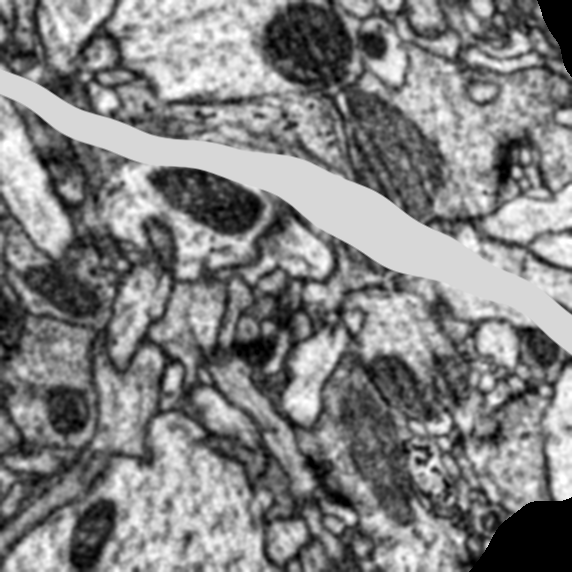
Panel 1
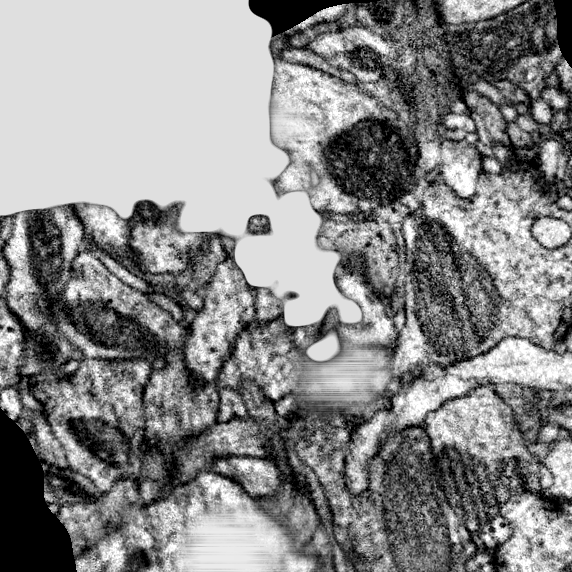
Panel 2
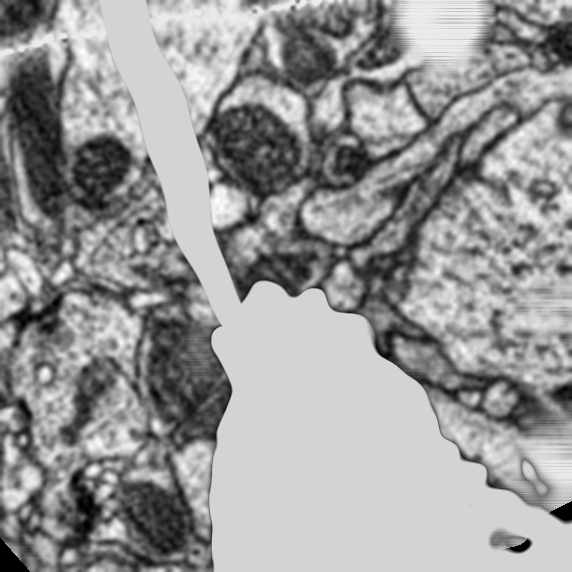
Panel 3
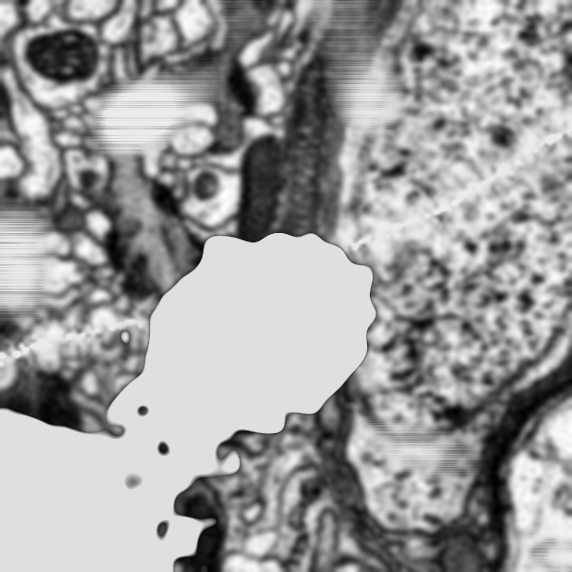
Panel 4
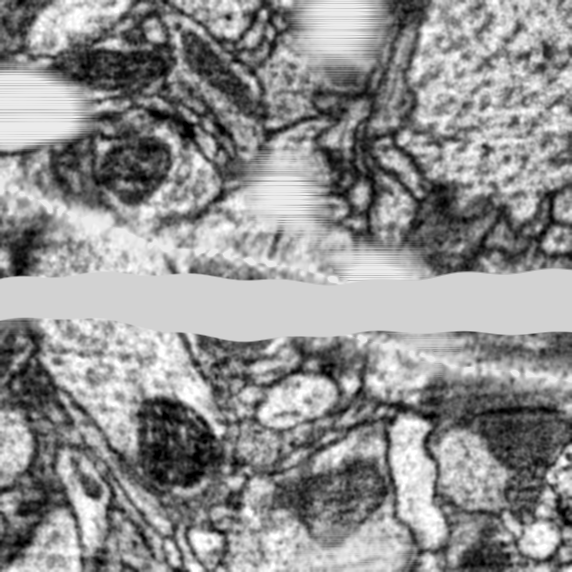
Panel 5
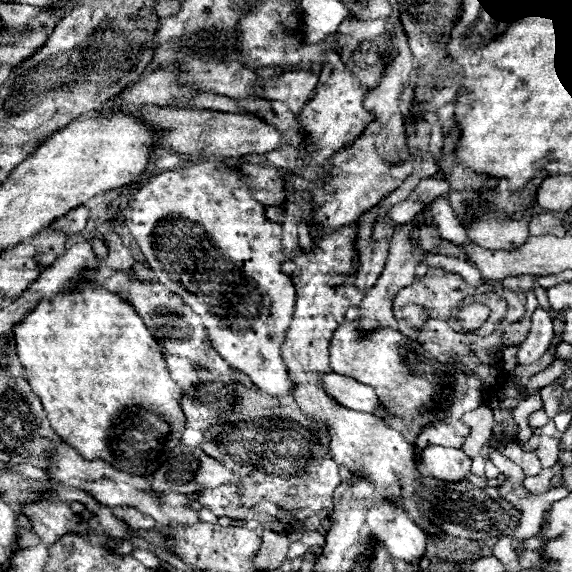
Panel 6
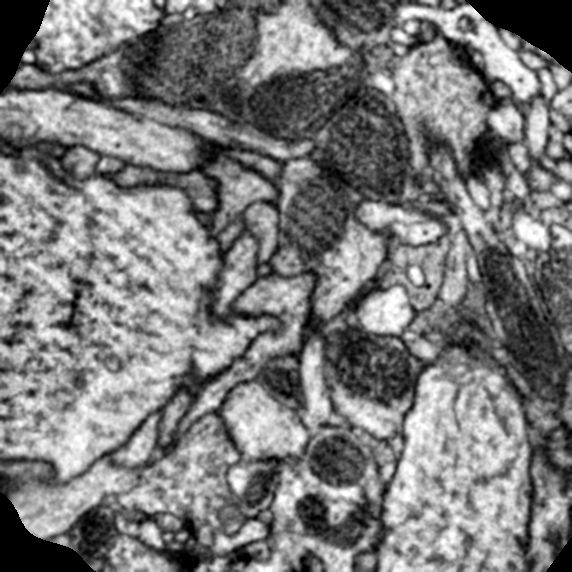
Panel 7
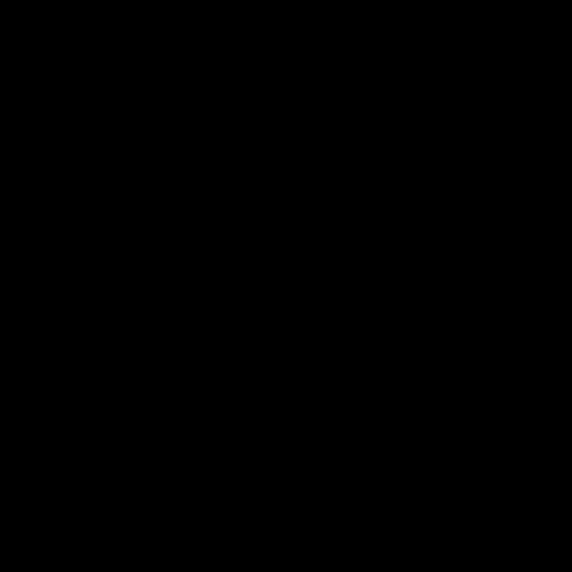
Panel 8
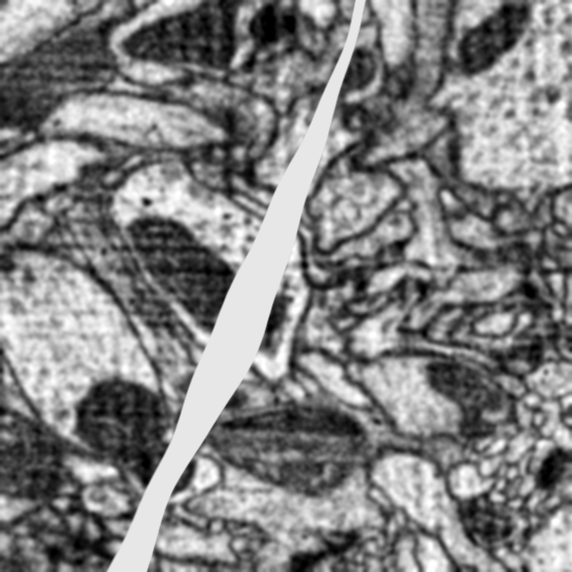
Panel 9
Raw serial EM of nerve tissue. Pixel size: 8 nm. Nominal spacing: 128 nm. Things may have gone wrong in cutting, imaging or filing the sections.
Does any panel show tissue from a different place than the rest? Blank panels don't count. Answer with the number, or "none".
4

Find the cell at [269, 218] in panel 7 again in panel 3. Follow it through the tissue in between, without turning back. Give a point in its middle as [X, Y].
[342, 291]

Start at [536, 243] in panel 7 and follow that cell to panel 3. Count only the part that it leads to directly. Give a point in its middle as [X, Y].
[21, 263]

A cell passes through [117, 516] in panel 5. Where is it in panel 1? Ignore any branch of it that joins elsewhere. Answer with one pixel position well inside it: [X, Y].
[423, 11]

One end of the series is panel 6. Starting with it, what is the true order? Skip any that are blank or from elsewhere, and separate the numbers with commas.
6, 9, 1, 2, 5, 3, 7

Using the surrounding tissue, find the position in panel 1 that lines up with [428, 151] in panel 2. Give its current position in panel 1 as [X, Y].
[346, 30]

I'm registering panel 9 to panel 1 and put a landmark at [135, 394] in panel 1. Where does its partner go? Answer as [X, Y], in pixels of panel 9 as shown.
[366, 140]

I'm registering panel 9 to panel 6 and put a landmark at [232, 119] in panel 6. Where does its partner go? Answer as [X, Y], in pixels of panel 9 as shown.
[220, 114]

